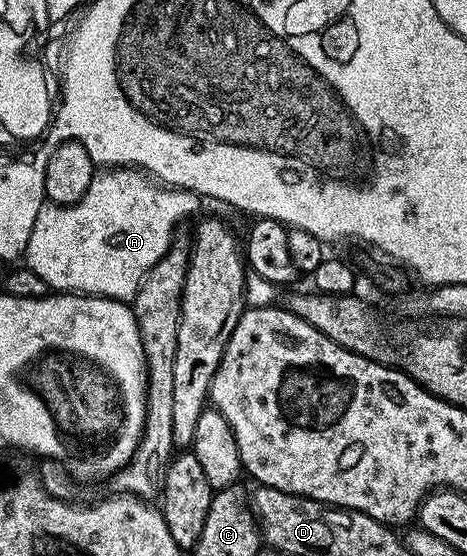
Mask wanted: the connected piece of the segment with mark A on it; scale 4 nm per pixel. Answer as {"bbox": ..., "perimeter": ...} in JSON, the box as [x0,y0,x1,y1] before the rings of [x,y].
{"bbox":[25,140,201,302],"perimeter":[[[63,140],[50,151],[49,198],[63,206],[44,204],[37,212],[33,232],[25,247],[25,266],[34,272],[36,278],[45,280],[52,291],[89,294],[96,298],[116,298],[118,302],[127,302],[134,299],[139,283],[153,264],[165,256],[177,234],[175,225],[198,208],[201,198],[192,190],[156,184],[138,168],[107,168],[99,172],[103,174],[96,178],[95,170],[97,163],[89,156],[82,141]]]}

